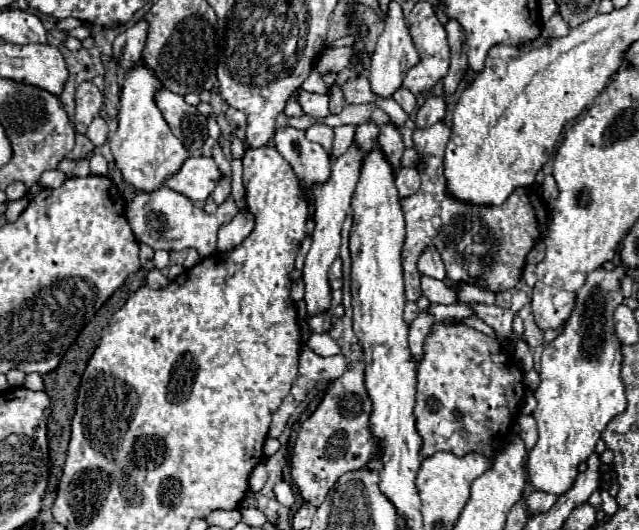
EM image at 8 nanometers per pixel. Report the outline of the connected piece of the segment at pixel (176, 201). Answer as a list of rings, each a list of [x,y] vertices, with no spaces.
[[[163,187],[153,193],[137,193],[137,197],[127,205],[127,219],[139,243],[149,245],[155,251],[181,251],[193,247],[201,257],[209,257],[211,253],[215,253],[219,227],[229,223],[235,215],[235,201],[225,201],[213,215],[209,215],[201,207],[195,207],[187,197],[169,187]]]

